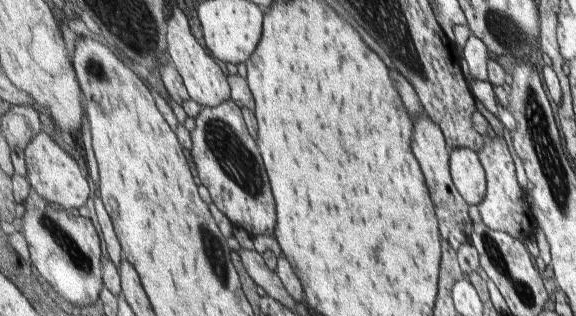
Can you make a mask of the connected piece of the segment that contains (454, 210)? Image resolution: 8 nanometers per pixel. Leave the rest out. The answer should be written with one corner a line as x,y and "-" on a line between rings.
426,113
414,120
413,150
424,170
428,187
440,218
440,233
459,252
460,248
471,244
474,223
469,216
469,203
456,187
452,177
452,152
441,127

